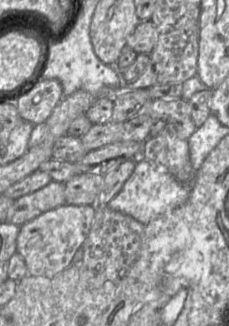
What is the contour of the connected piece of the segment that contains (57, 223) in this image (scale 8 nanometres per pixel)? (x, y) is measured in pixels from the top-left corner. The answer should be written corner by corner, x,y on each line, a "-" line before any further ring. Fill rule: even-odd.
64,204
21,225
17,236
17,252
24,258
28,274
54,277
71,266
73,257
89,234
96,212
95,205

